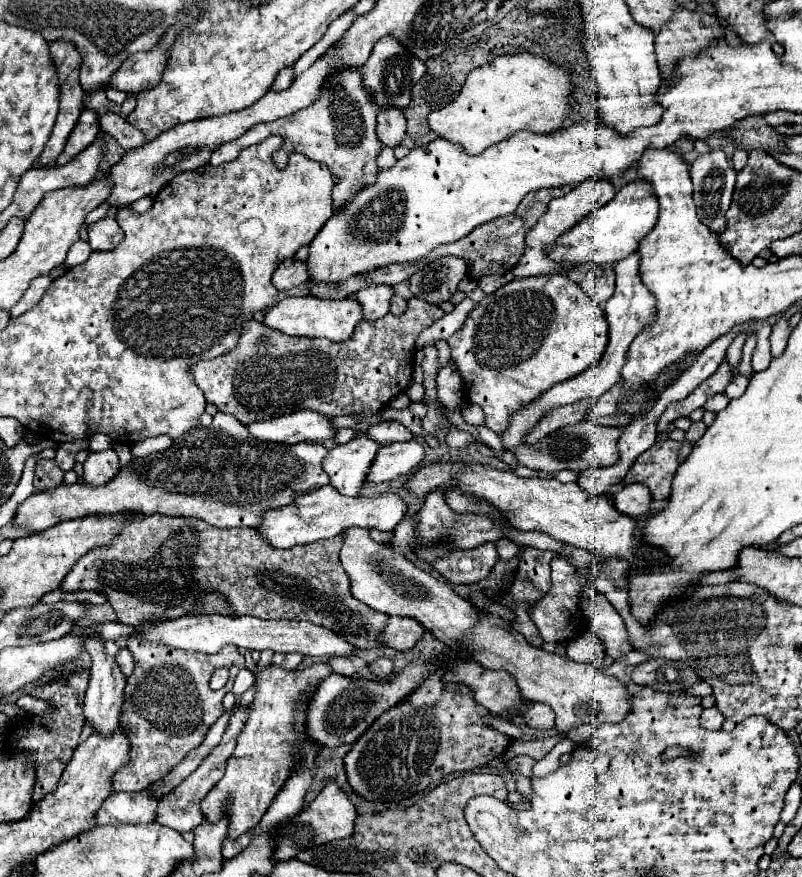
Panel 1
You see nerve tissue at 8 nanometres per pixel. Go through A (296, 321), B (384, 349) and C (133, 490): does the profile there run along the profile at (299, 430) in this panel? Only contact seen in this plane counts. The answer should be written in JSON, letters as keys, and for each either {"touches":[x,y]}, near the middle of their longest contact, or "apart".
{"A":"apart","B":{"touches":[290,413]},"C":{"touches":[277,442]}}

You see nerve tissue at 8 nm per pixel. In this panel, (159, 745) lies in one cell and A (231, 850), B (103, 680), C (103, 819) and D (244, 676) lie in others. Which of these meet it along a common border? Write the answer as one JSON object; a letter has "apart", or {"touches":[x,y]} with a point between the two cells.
{"A":"apart","B":{"touches":[123,701]},"C":{"touches":[131,791]},"D":{"touches":[234,677]}}

